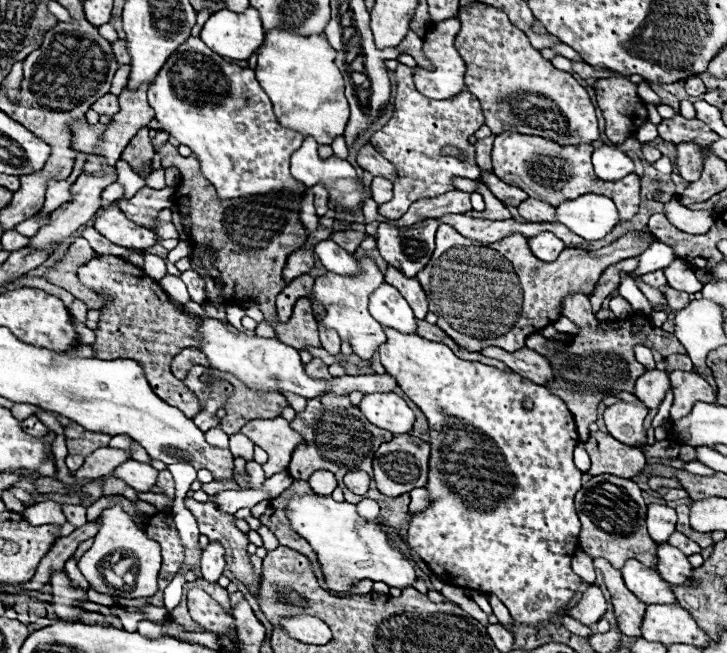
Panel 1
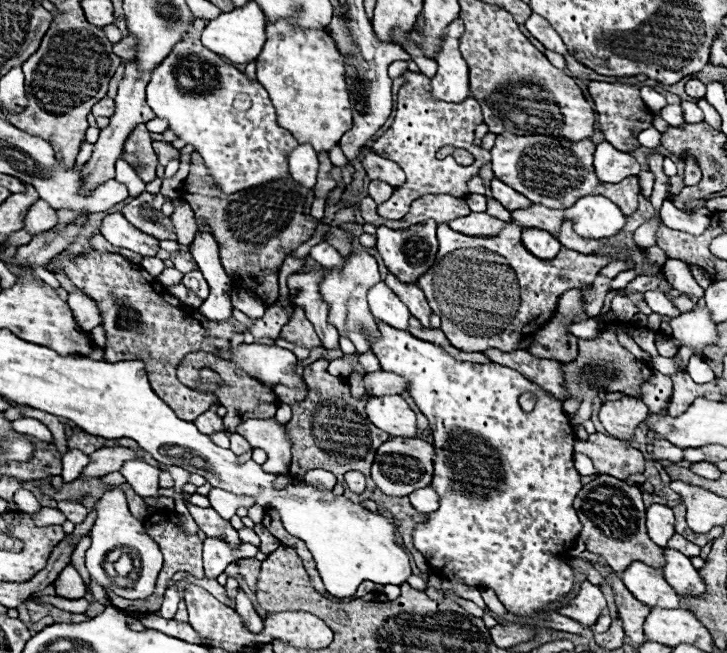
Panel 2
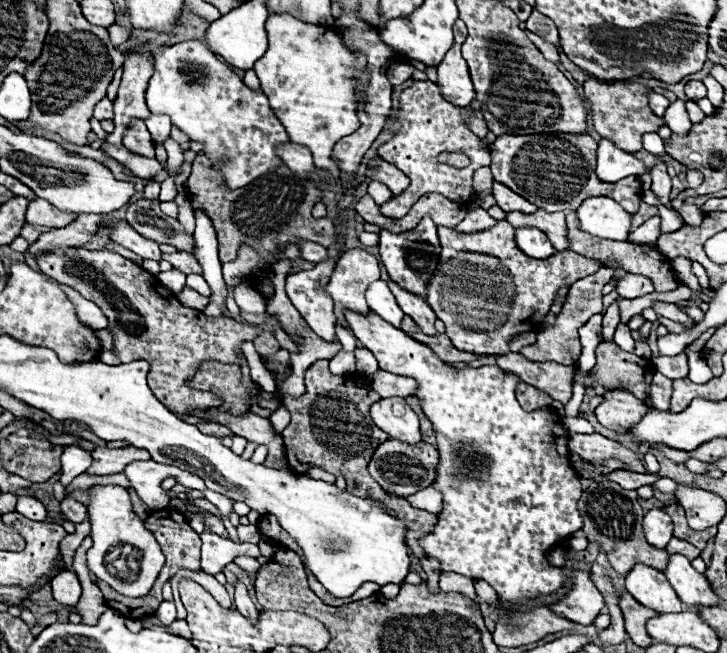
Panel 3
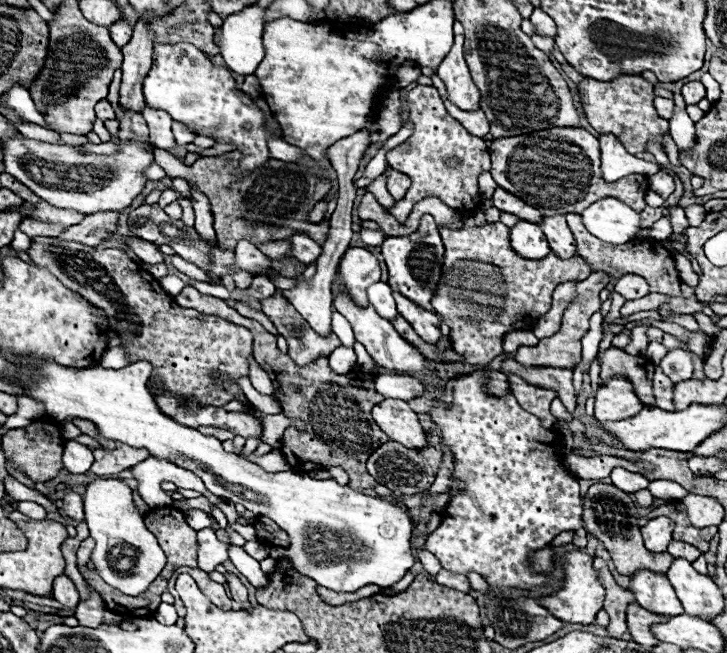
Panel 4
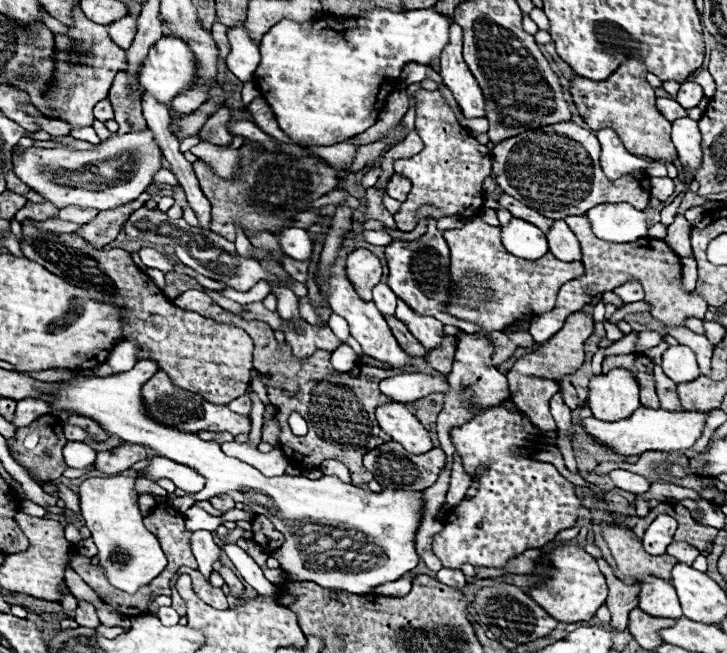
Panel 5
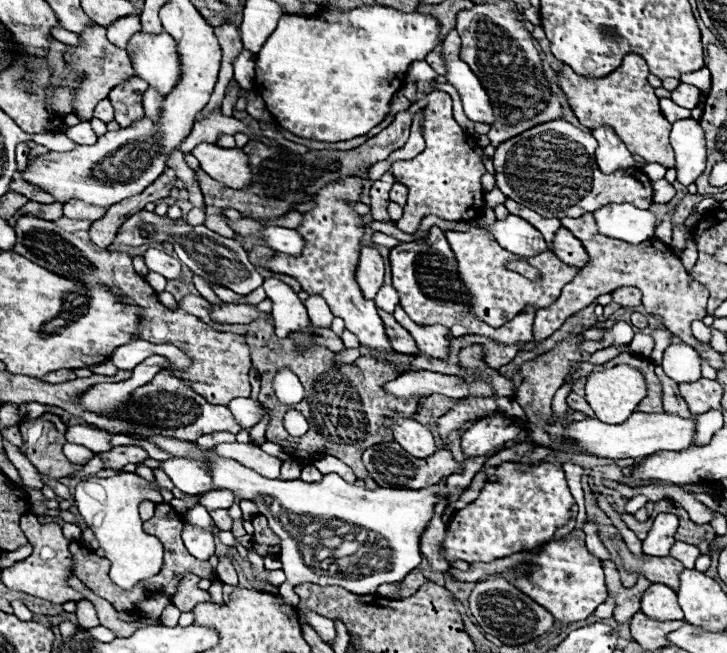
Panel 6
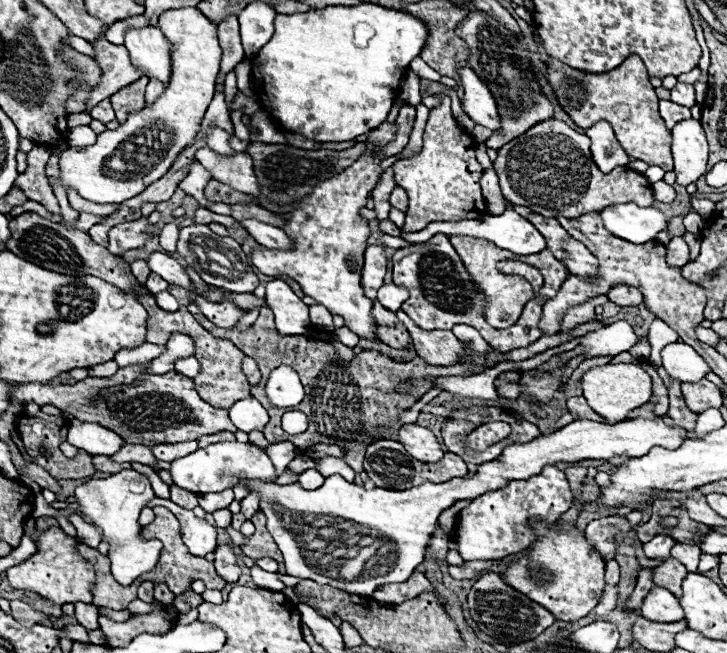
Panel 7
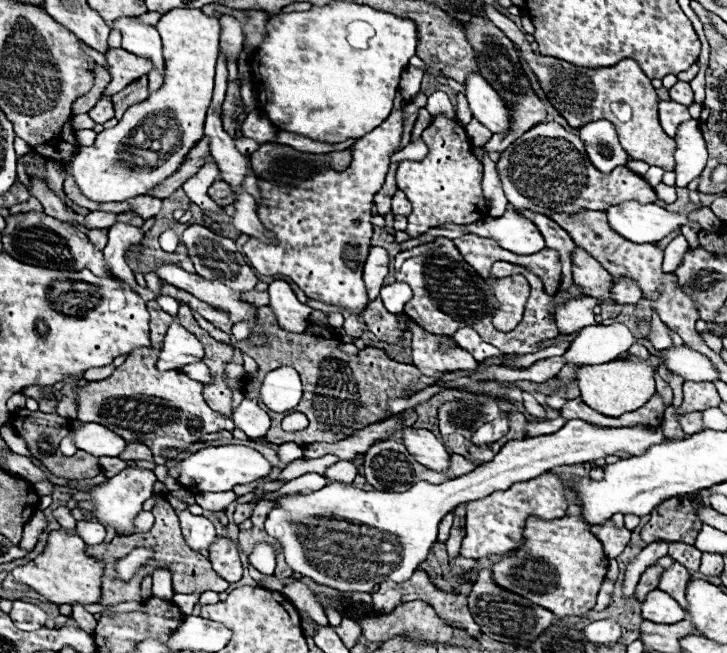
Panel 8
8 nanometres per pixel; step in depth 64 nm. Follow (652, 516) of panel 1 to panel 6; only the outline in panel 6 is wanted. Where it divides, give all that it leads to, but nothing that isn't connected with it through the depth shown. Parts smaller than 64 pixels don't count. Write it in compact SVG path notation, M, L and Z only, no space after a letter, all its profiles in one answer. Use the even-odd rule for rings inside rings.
M658 514L654 520L652 530L648 532L648 538L642 542L642 550L648 556L668 556L668 550L674 546L674 532L678 528L678 518L674 514Z

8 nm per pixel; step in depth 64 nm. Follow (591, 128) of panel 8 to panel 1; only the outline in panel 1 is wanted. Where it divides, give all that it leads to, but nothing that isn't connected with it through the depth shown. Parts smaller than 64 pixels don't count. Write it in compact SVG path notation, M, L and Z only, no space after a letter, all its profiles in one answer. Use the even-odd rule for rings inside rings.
M598 146L592 154L592 162L596 174L610 182L620 180L636 170L632 158L614 146Z

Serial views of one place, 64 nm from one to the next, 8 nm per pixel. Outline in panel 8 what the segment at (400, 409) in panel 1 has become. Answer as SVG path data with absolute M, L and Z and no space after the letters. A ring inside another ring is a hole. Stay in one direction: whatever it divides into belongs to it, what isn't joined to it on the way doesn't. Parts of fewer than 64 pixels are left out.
M404 430L404 444L408 452L428 470L444 472L450 466L450 452L446 446L428 430Z

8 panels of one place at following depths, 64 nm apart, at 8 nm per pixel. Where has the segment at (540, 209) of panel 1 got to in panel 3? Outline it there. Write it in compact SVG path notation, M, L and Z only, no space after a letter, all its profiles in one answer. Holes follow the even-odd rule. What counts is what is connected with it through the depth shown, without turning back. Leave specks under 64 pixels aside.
M538 210L534 214L526 214L526 216L506 216L506 220L514 228L536 226L536 228L540 228L550 238L550 242L556 248L556 252L566 252L568 250L568 236L566 236L564 212L548 214L544 210Z

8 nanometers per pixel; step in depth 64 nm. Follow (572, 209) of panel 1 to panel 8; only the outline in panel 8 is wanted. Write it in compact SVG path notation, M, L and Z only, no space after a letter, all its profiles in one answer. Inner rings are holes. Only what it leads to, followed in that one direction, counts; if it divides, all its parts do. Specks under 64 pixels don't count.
M628 200L608 208L610 226L630 242L658 242L670 232L689 223L684 214L668 212L656 204L640 204Z

